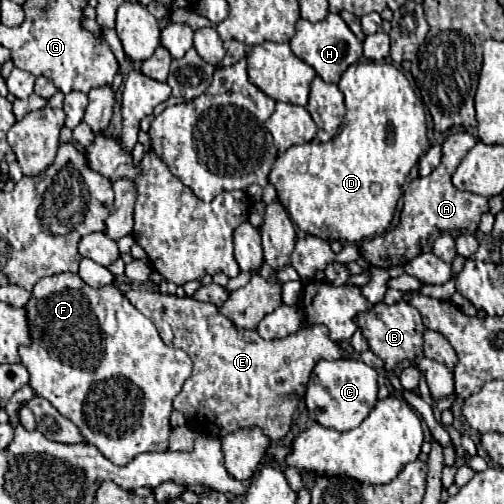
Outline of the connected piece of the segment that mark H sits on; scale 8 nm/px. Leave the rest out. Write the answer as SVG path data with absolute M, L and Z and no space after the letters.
M329 14L323 22L315 22L315 24L309 20L299 20L297 32L289 44L297 58L309 64L325 82L331 82L331 84L337 84L341 74L351 64L359 62L359 58L363 56L363 42L349 30L349 26L339 14Z

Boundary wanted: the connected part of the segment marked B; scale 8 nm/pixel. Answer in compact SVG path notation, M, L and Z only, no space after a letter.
M385 302L373 304L367 312L359 312L355 316L355 324L363 332L363 338L367 340L369 350L373 354L377 354L389 370L395 370L397 376L399 376L399 370L397 370L399 362L403 362L403 360L415 362L417 358L423 356L425 326L421 322L421 314L407 302L397 302L393 306L387 306Z

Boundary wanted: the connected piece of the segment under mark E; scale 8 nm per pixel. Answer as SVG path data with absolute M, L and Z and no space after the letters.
M127 290L125 294L127 294L127 298L131 300L131 304L155 324L155 328L159 330L159 334L161 334L161 338L163 338L165 344L175 346L175 348L181 348L181 350L185 350L185 352L191 356L191 360L193 360L193 374L191 374L191 378L183 384L183 390L177 394L177 398L175 398L175 402L173 402L173 408L181 410L183 416L187 418L187 422L189 422L197 432L203 432L203 434L225 436L225 434L229 434L229 432L233 432L233 430L239 430L239 428L261 426L261 428L265 430L265 434L267 434L271 440L283 438L283 436L289 432L289 428L291 428L291 422L293 422L291 416L293 416L293 412L295 412L299 400L305 396L305 386L307 386L307 382L309 382L309 376L311 376L311 372L313 372L313 366L315 366L321 358L325 358L325 360L343 358L343 350L339 348L339 344L335 344L335 342L329 338L329 332L325 330L325 326L303 326L297 334L291 334L289 338L283 338L283 340L263 340L255 330L237 330L237 328L217 310L217 306L213 306L213 304L209 304L209 302L197 302L197 300L191 298L191 296L177 298L177 296L159 294L159 292L153 292L153 290Z

